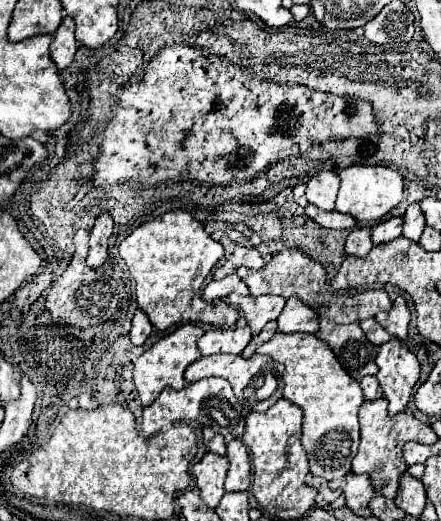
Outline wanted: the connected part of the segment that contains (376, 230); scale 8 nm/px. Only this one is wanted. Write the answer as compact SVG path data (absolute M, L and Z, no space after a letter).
M390 217L378 225L372 227L372 243L380 245L380 243L390 243L394 239L398 239L402 235L402 219L400 217Z

